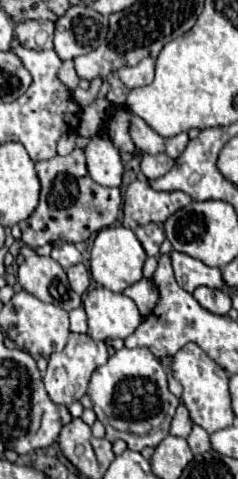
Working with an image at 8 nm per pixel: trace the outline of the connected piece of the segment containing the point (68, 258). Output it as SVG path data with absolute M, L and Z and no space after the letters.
M57 243L51 251L51 257L63 267L63 269L69 269L71 265L77 265L81 263L81 253L77 251L77 247L73 243Z

